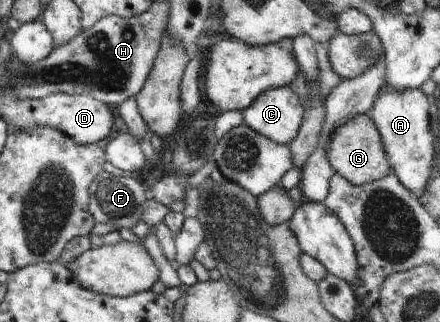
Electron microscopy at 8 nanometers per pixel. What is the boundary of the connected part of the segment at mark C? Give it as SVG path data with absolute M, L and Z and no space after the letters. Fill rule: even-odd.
M289 86L270 88L259 94L248 108L240 111L242 123L256 134L288 144L300 128L303 103Z

